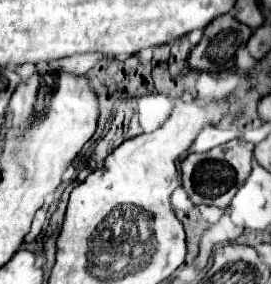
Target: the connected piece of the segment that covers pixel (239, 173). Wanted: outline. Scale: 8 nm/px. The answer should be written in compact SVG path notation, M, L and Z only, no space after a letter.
M230 140L204 154L188 154L188 158L182 162L182 180L190 200L194 204L226 208L252 170L250 168L252 150L254 150L254 144L246 140Z

